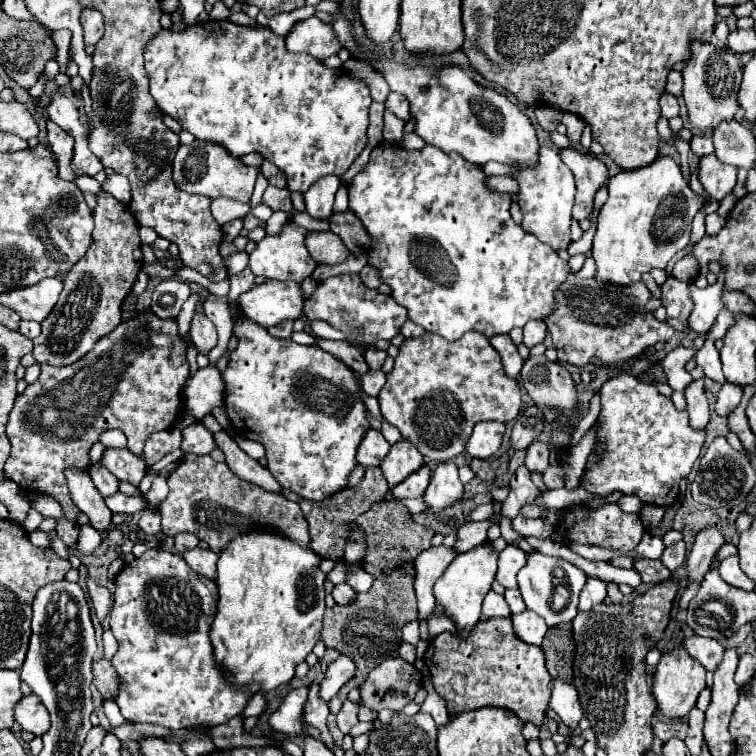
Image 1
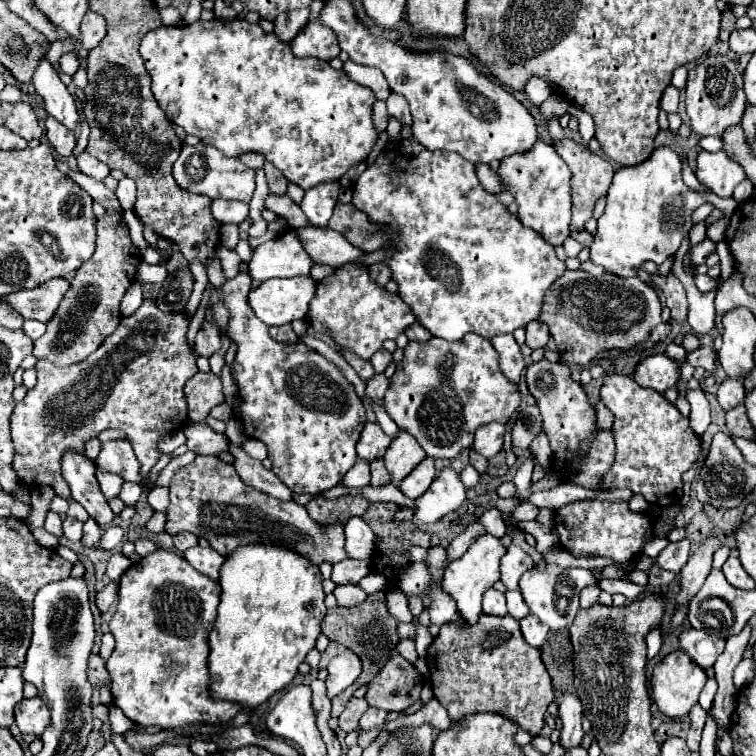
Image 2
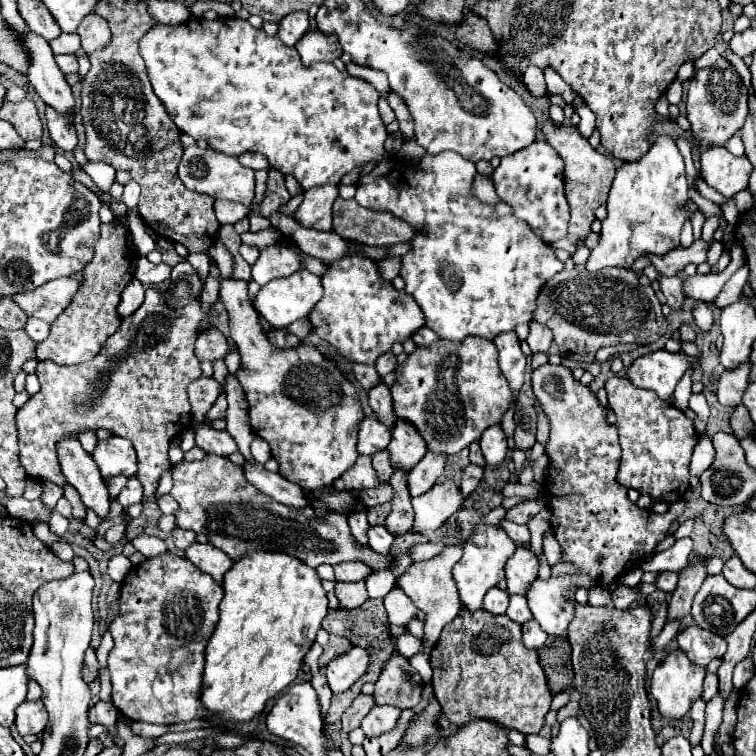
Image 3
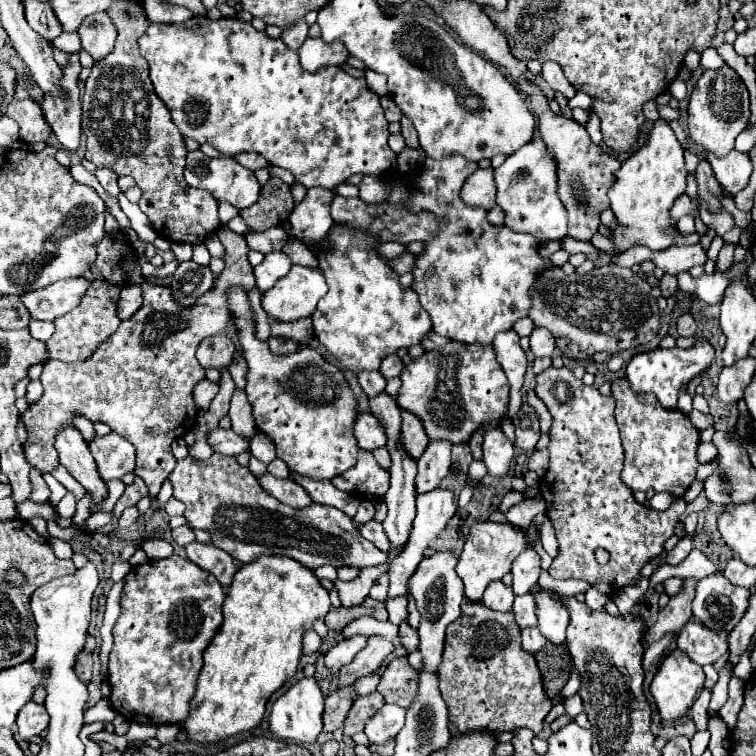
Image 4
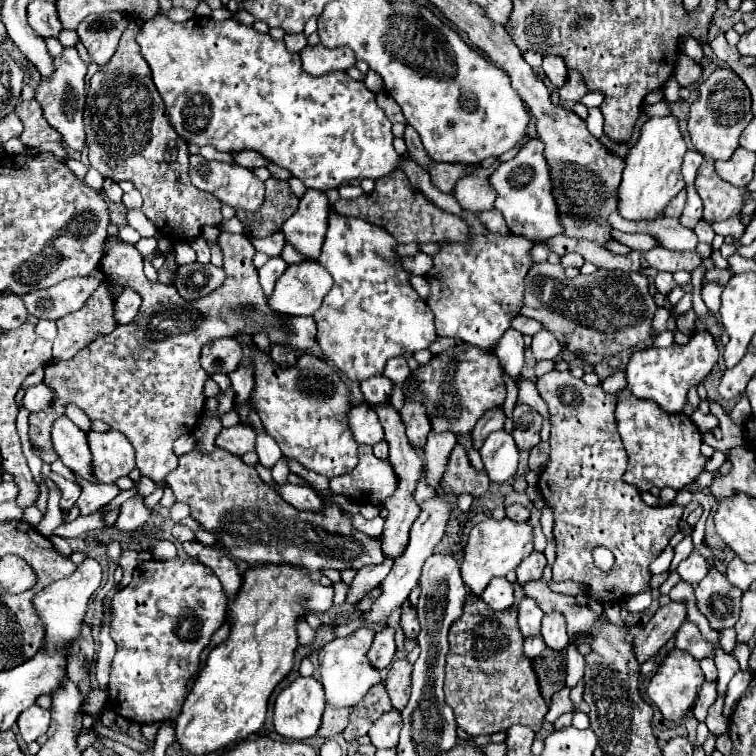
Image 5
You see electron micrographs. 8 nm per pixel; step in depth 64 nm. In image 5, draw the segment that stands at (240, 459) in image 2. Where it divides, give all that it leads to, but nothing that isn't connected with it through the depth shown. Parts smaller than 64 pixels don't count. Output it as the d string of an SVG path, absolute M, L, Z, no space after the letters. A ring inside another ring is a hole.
M284 484L280 488L276 488L276 492L288 502L292 504L296 510L306 510L306 512L322 512L324 502L322 498L306 486L294 486L294 484Z

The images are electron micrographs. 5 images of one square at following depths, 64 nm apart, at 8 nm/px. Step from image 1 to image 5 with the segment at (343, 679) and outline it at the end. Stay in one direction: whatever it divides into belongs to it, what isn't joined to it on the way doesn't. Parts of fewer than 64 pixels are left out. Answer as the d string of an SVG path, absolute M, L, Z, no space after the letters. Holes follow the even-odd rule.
M386 626L376 634L376 640L368 652L368 660L372 660L372 666L378 670L384 670L392 664L394 658L394 638L396 638L396 628Z

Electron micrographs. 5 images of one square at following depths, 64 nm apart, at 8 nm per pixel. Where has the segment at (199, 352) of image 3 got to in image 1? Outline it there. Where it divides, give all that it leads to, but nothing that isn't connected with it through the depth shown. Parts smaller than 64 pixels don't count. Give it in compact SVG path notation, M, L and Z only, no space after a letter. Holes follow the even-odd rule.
M198 312L192 318L190 338L192 338L194 346L198 348L198 352L202 352L202 354L208 354L216 346L216 342L218 342L214 324L204 314L198 314Z

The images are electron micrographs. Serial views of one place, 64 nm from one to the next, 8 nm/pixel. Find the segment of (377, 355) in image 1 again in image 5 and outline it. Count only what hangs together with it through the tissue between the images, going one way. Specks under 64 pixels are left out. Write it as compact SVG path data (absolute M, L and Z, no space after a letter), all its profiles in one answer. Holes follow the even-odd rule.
M398 356L398 358L394 358L394 360L388 360L386 370L384 370L384 376L388 376L394 384L404 384L406 378L410 376L410 372L412 372L412 370L410 370L406 358L404 358L404 356Z

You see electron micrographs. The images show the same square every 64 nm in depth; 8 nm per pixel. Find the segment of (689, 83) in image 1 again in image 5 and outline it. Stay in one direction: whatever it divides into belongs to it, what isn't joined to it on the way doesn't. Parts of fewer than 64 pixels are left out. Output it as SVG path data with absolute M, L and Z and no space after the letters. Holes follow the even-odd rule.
M730 68L714 70L712 76L700 84L700 96L690 106L688 132L694 148L708 160L714 160L714 162L728 160L738 148L740 132L754 116L750 110L750 104L752 104L750 90L734 70Z

